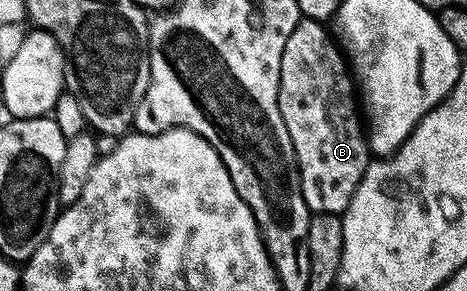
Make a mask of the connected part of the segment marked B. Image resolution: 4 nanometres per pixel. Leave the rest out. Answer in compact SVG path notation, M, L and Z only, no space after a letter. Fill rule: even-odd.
M301 18L282 49L278 109L294 145L309 212L343 216L370 162L368 137L349 60L319 19Z

